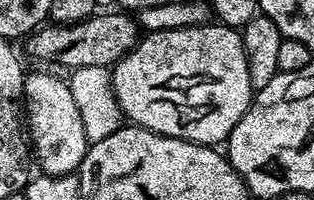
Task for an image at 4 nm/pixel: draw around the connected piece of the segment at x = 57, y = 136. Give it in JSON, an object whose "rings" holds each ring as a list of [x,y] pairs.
{"rings":[[[27,73],[22,79],[22,96],[24,114],[28,119],[28,138],[32,143],[37,169],[52,176],[75,173],[81,167],[88,143],[69,81],[54,74]]]}

